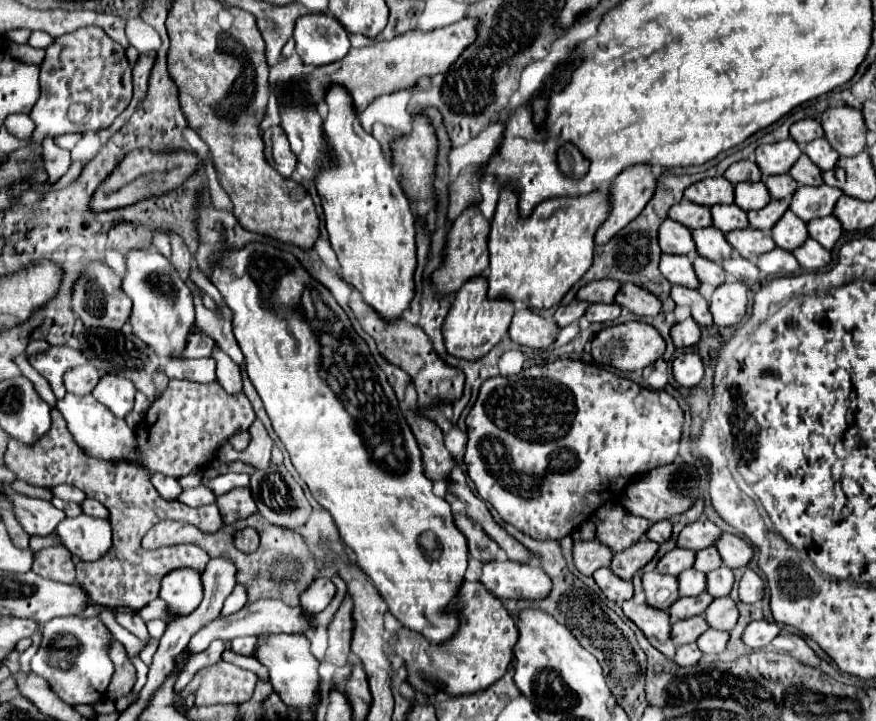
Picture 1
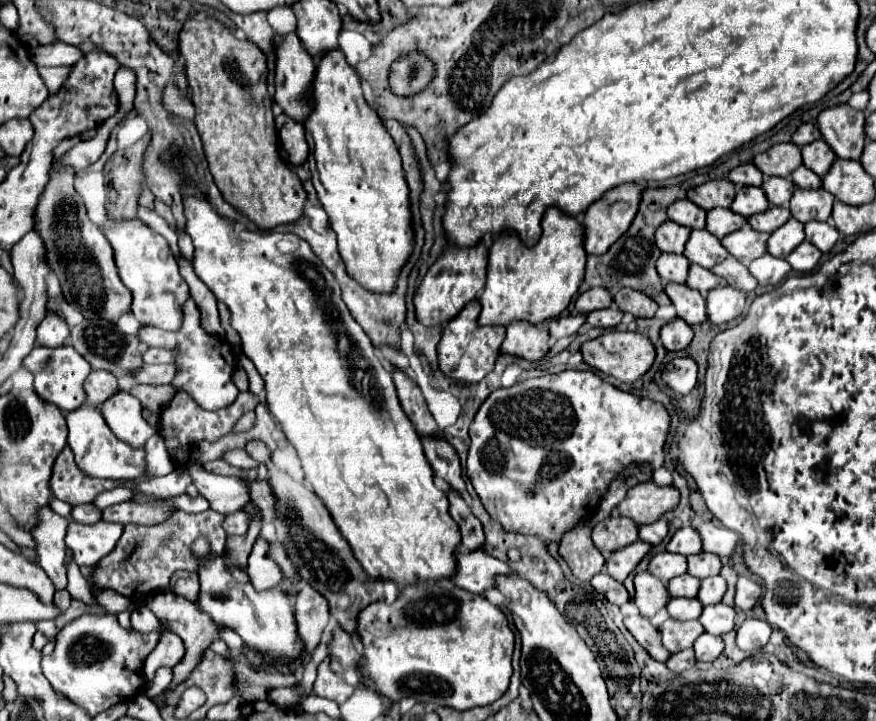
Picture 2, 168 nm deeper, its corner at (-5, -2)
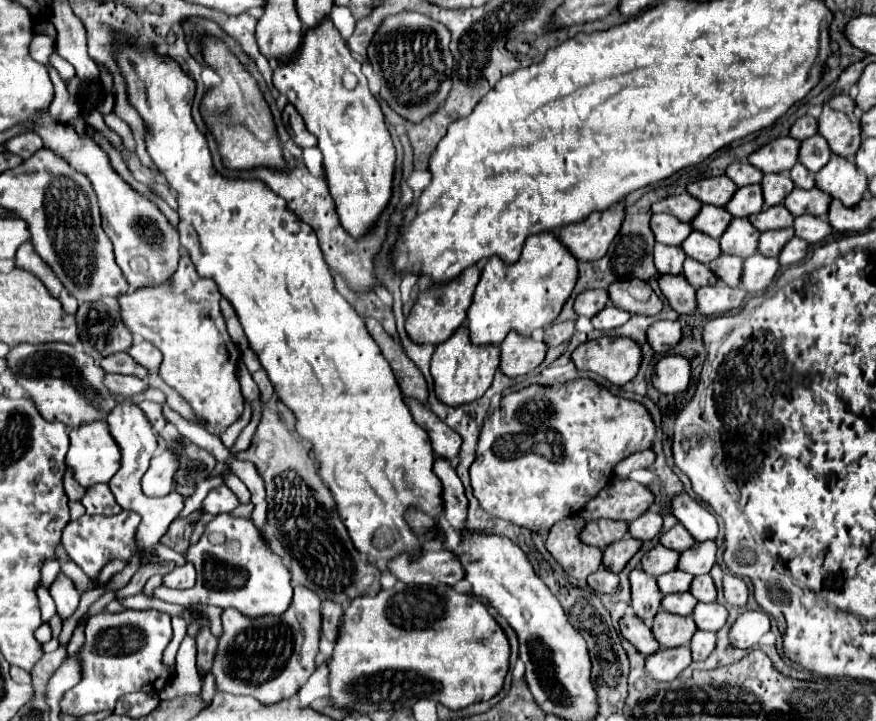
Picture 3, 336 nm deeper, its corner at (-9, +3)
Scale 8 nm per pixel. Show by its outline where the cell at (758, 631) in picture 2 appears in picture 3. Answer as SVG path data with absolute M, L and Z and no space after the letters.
M743 612L729 630L735 648L753 648L763 634L769 632L769 616L765 612Z

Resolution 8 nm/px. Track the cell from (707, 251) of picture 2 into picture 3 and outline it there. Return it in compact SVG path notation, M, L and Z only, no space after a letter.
M693 230L691 236L687 236L681 244L683 252L697 260L697 262L703 262L703 264L709 264L711 260L715 260L719 254L721 254L721 248L719 248L719 242L709 238L707 234L701 234L697 230Z

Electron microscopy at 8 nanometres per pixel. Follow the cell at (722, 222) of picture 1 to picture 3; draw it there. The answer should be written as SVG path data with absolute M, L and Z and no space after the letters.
M703 204L703 208L699 210L699 214L691 220L691 228L699 230L711 238L721 238L721 234L727 230L729 222L731 222L731 214L725 208L719 206L711 206L711 204Z

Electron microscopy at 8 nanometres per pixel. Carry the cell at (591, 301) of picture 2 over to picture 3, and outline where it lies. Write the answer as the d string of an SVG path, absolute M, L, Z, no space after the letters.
M585 290L583 294L579 294L579 296L575 298L573 310L575 310L575 314L579 314L579 316L593 318L599 310L605 308L607 302L609 302L609 296L607 296L605 290Z

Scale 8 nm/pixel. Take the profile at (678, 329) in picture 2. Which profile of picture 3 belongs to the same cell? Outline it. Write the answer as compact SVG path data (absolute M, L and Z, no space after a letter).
M659 320L659 322L651 324L649 330L647 330L647 342L655 350L655 354L663 354L663 352L675 348L679 338L681 338L679 322Z

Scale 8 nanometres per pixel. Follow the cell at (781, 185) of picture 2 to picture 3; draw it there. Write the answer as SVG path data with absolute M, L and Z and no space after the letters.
M781 172L781 174L765 174L761 180L761 190L763 190L763 200L767 206L775 206L781 204L785 200L785 196L795 188L795 184L791 182L789 174Z

